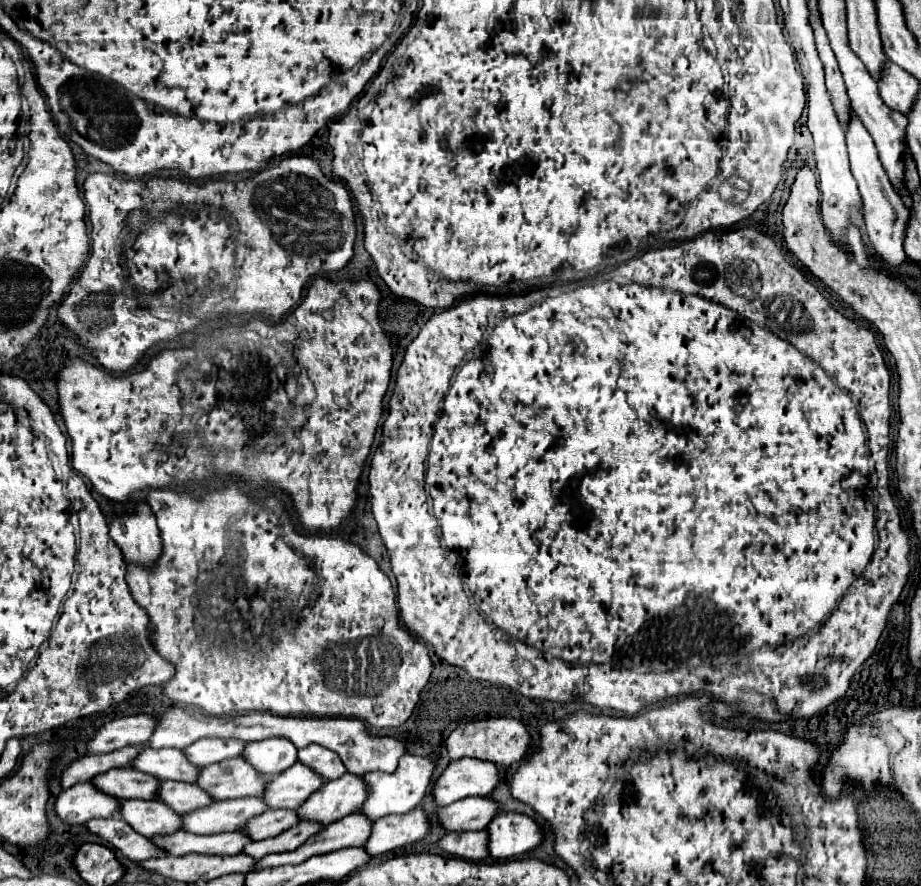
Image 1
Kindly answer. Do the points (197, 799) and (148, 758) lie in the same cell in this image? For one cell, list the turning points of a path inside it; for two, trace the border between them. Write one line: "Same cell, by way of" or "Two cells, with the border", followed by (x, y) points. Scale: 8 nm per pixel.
Two cells, with the border (161, 781), (173, 780), (180, 781), (183, 783), (195, 782)

